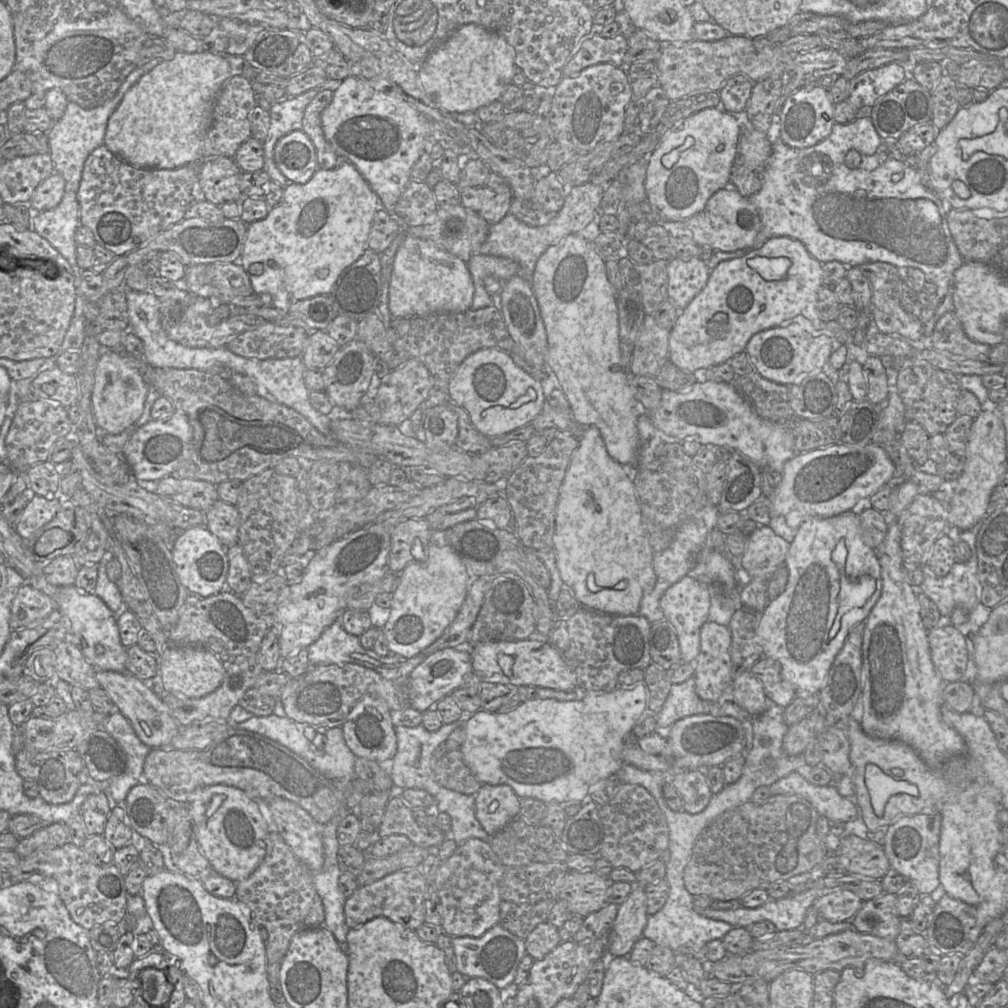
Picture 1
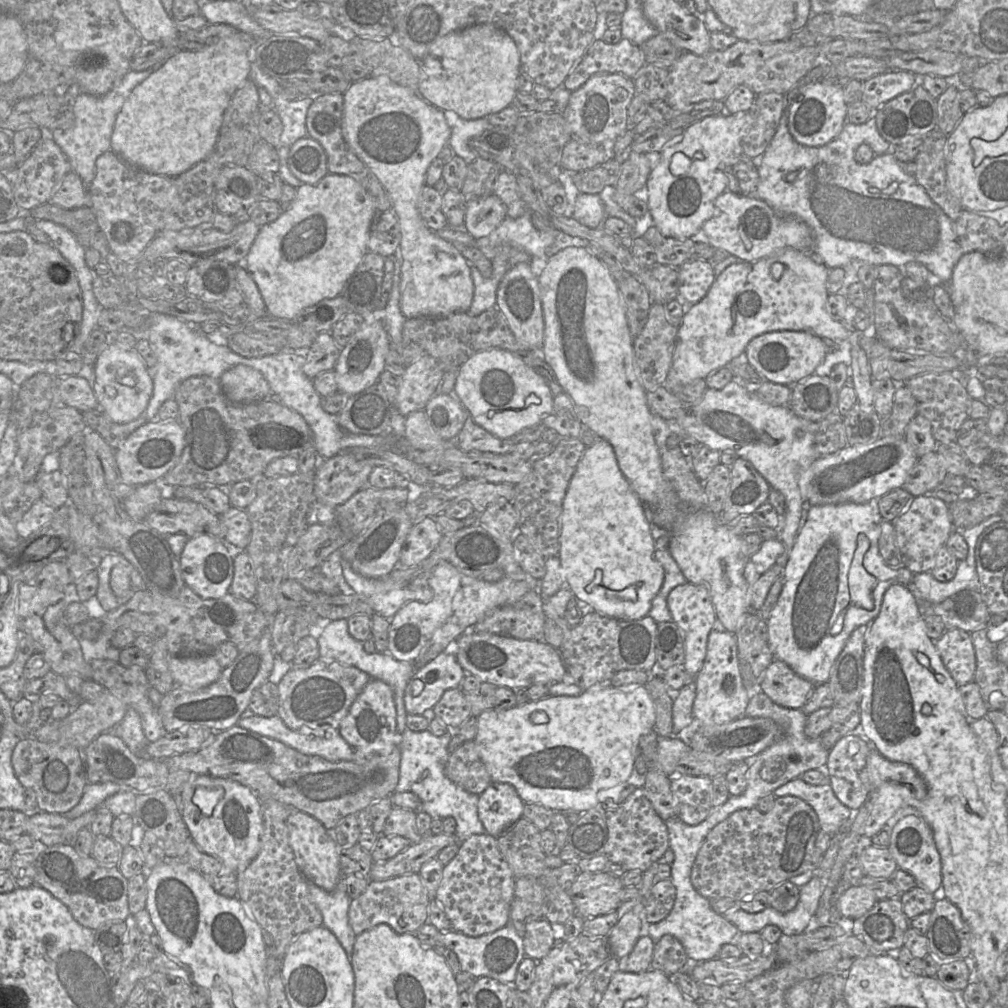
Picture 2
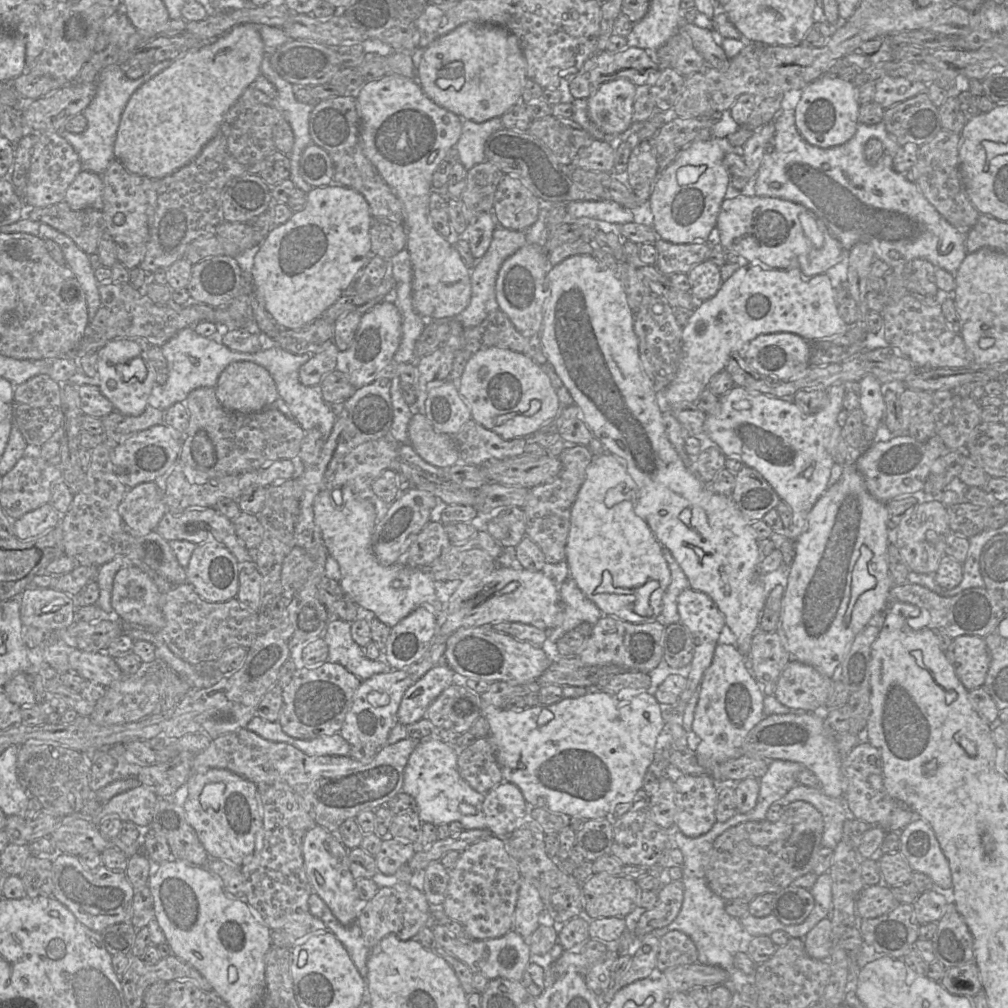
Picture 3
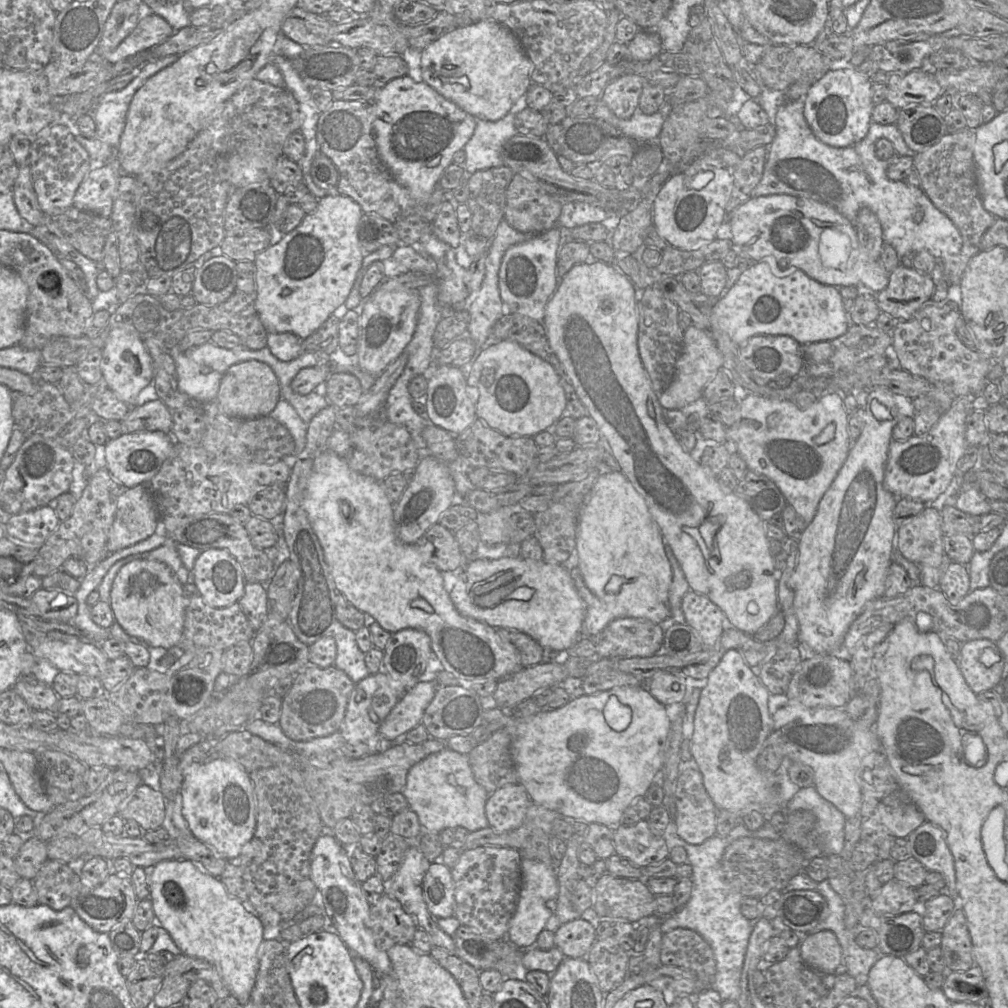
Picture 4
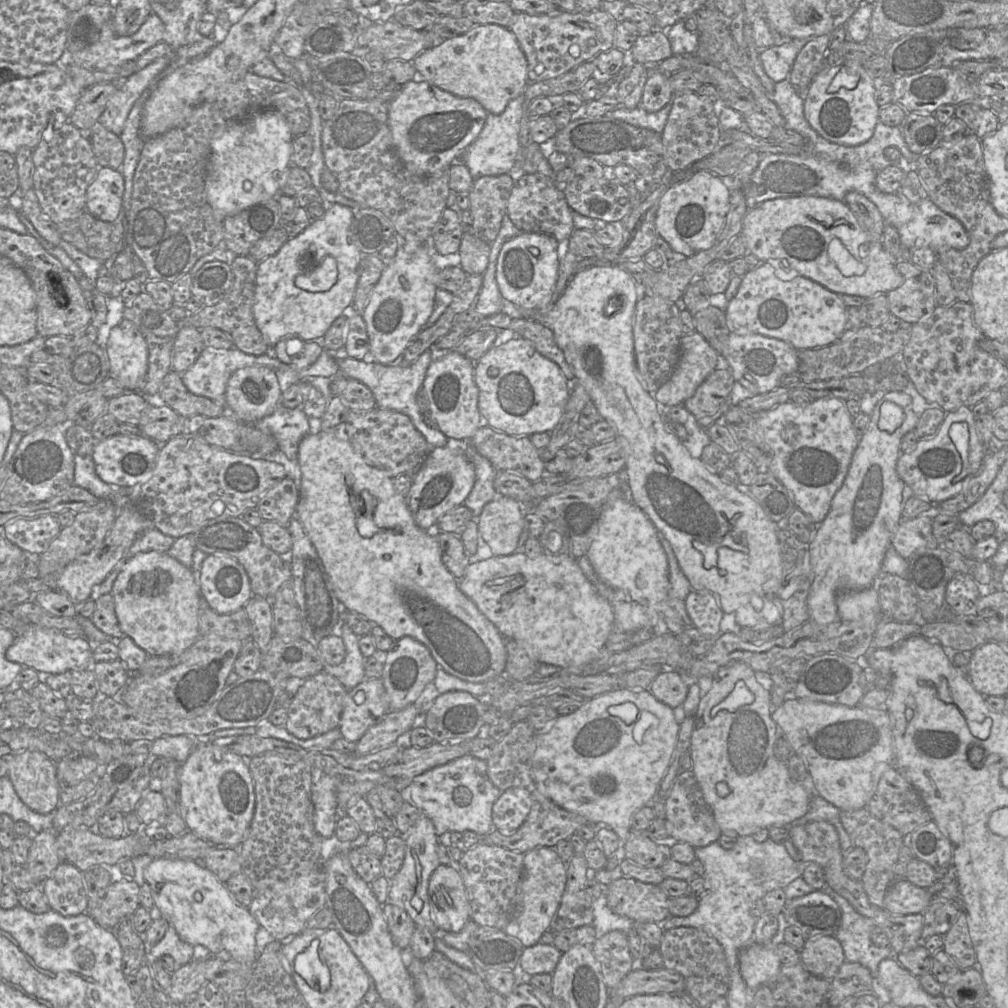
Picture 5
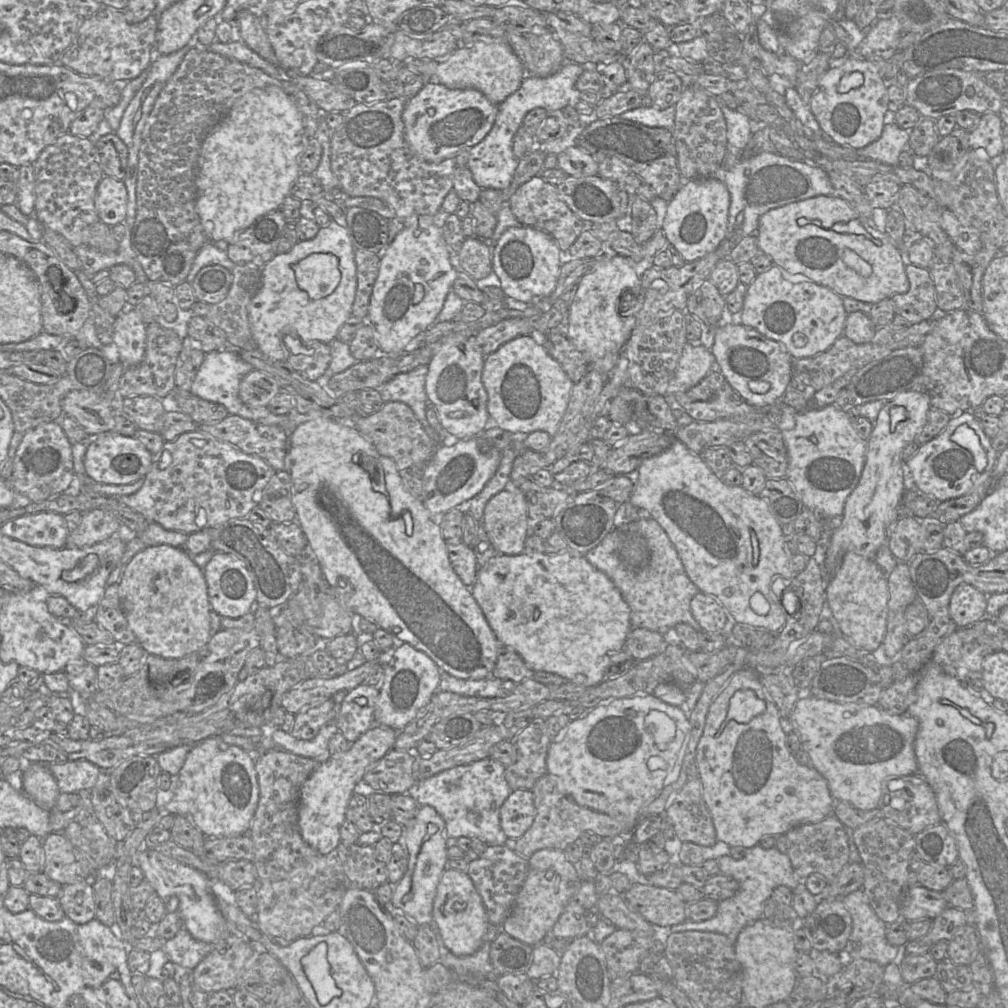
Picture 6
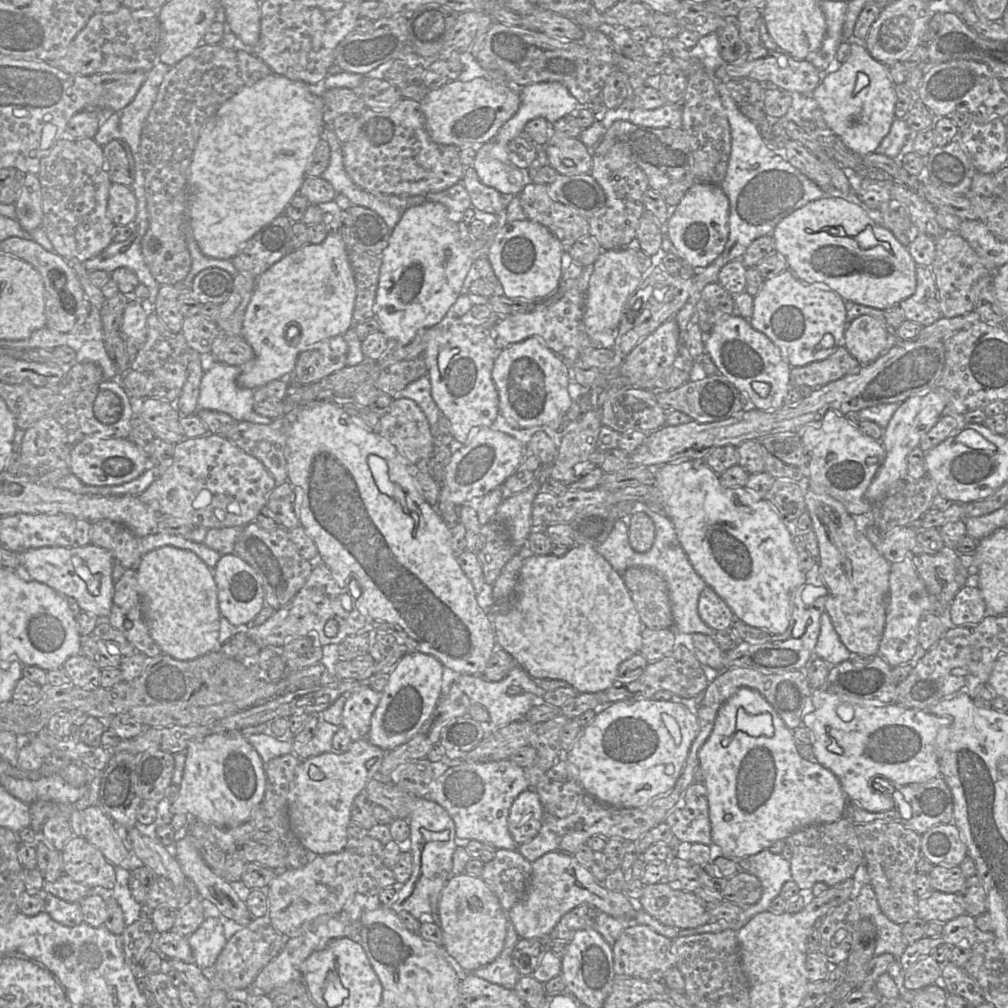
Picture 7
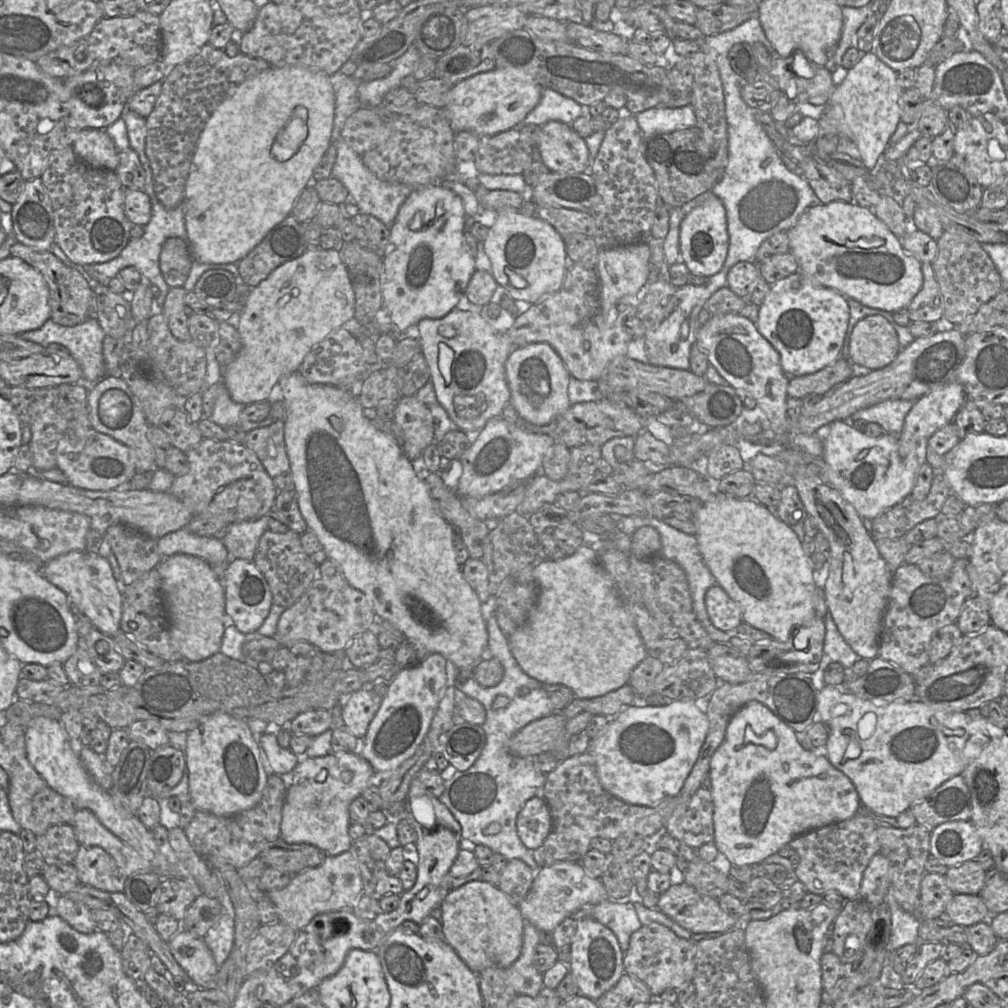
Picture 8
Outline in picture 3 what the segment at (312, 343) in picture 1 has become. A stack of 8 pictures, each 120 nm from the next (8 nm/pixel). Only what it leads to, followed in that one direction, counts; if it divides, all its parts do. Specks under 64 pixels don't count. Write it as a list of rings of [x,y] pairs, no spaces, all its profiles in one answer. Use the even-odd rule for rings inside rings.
[[[332,342],[319,353],[315,353],[299,369],[299,379],[304,386],[316,386],[322,378],[336,368],[339,349]]]

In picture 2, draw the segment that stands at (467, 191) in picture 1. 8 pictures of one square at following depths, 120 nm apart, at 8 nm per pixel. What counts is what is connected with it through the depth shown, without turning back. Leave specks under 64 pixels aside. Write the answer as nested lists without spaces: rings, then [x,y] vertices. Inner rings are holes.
[[[494,194],[466,202],[465,230],[475,239],[487,237],[507,217],[506,207]]]

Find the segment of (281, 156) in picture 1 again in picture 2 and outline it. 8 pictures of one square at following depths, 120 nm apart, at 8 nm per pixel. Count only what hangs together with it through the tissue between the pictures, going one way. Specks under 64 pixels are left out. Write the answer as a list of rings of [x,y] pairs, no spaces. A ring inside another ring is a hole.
[[[310,136],[298,139],[291,146],[287,165],[291,173],[304,184],[316,184],[329,173],[323,147]]]

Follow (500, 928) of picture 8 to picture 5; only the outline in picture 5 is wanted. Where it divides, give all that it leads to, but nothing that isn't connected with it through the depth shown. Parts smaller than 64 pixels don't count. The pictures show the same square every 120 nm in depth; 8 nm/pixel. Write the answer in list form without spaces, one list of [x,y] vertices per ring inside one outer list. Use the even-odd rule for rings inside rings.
[[[440,864],[435,869],[429,881],[428,901],[438,929],[459,932],[471,920],[467,891],[455,865]]]

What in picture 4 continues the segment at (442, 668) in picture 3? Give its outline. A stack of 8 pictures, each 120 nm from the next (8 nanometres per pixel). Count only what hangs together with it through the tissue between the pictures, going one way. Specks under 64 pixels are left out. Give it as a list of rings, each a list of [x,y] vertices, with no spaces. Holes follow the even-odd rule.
[[[421,681],[407,690],[380,724],[378,735],[385,742],[403,738],[421,723],[425,709],[437,689],[436,681]]]

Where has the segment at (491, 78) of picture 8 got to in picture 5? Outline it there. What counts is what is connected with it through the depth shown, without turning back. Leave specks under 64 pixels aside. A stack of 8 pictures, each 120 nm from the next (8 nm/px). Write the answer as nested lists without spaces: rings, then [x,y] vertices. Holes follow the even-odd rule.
[[[411,80],[401,86],[399,93],[389,102],[388,124],[393,143],[404,167],[417,175],[432,175],[447,170],[452,159],[478,137],[488,116],[483,106],[473,98],[456,96],[425,80]]]

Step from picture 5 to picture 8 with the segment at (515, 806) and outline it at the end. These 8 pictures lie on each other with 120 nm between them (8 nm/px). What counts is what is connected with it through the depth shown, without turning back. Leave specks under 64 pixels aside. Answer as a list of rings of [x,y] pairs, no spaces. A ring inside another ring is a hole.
[[[541,795],[529,799],[516,820],[517,833],[530,850],[540,847],[552,828],[552,817],[547,802]]]

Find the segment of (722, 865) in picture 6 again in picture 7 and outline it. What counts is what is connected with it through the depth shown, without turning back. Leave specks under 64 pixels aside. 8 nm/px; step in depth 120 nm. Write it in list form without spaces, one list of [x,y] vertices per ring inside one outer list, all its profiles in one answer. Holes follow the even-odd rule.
[[[767,849],[751,857],[750,872],[756,876],[763,888],[760,900],[750,906],[743,906],[737,920],[733,922],[717,921],[710,922],[697,928],[677,930],[681,936],[691,936],[702,933],[718,933],[726,929],[733,929],[736,932],[741,929],[753,916],[768,911],[773,899],[780,895],[783,885],[793,880],[791,864],[781,854],[773,854]]]

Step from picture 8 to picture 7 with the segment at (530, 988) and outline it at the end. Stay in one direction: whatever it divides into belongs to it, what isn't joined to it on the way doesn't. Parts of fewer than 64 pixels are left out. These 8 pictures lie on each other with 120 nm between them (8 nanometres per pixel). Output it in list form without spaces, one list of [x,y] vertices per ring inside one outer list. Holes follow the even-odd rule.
[[[508,922],[501,953],[491,963],[472,971],[470,974],[505,989],[513,990],[521,977],[511,960],[511,954],[518,939],[519,937],[513,925]]]

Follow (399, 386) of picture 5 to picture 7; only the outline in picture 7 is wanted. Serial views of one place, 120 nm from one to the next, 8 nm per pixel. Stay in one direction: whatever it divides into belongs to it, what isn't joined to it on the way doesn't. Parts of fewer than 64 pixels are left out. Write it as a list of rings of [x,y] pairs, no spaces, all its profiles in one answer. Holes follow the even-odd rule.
[[[425,374],[408,384],[403,390],[394,395],[394,399],[398,398],[408,398],[417,403],[427,418],[431,434],[434,438],[441,411],[432,398],[429,376]]]

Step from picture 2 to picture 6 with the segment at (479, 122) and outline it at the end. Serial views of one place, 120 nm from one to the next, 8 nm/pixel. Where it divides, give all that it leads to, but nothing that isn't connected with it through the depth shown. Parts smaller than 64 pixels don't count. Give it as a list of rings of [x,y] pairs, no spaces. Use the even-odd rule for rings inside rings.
[[[565,62],[559,71],[546,77],[525,75],[518,90],[498,105],[497,116],[491,130],[482,141],[470,148],[468,168],[482,189],[493,188],[504,191],[509,188],[519,161],[513,153],[513,140],[517,130],[523,125],[524,117],[534,108],[541,107],[548,113],[556,113],[572,104],[575,95],[578,94],[575,84],[583,69],[584,66],[578,63]]]

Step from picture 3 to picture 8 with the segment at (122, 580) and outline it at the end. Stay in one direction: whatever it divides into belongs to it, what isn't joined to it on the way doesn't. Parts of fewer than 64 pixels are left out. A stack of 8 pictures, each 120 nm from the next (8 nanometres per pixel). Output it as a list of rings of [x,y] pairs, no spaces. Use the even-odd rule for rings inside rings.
[[[189,554],[163,557],[156,567],[161,578],[170,640],[187,661],[202,661],[220,651],[228,622],[224,588],[212,566],[204,559]]]

